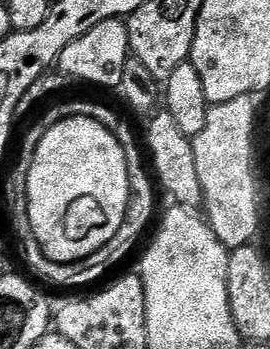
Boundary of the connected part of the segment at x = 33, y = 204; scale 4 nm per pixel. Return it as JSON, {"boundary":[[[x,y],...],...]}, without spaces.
{"boundary":[[[68,117],[51,127],[39,139],[39,147],[31,154],[29,173],[24,174],[29,196],[29,218],[41,250],[60,265],[84,262],[96,255],[112,237],[117,236],[129,206],[129,172],[127,155],[119,147],[119,139],[90,117]]]}

